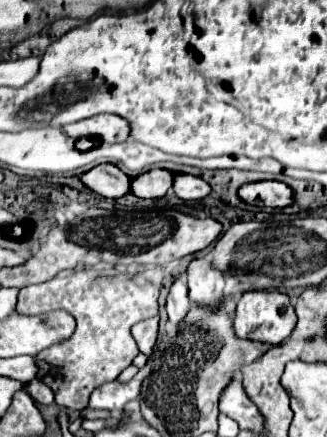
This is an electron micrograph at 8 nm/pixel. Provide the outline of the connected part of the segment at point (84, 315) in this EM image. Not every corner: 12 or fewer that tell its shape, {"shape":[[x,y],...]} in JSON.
{"shape":[[89,267],[19,291],[17,313],[65,309],[77,343],[35,357],[55,403],[83,411],[139,353],[131,327],[159,287]]}

